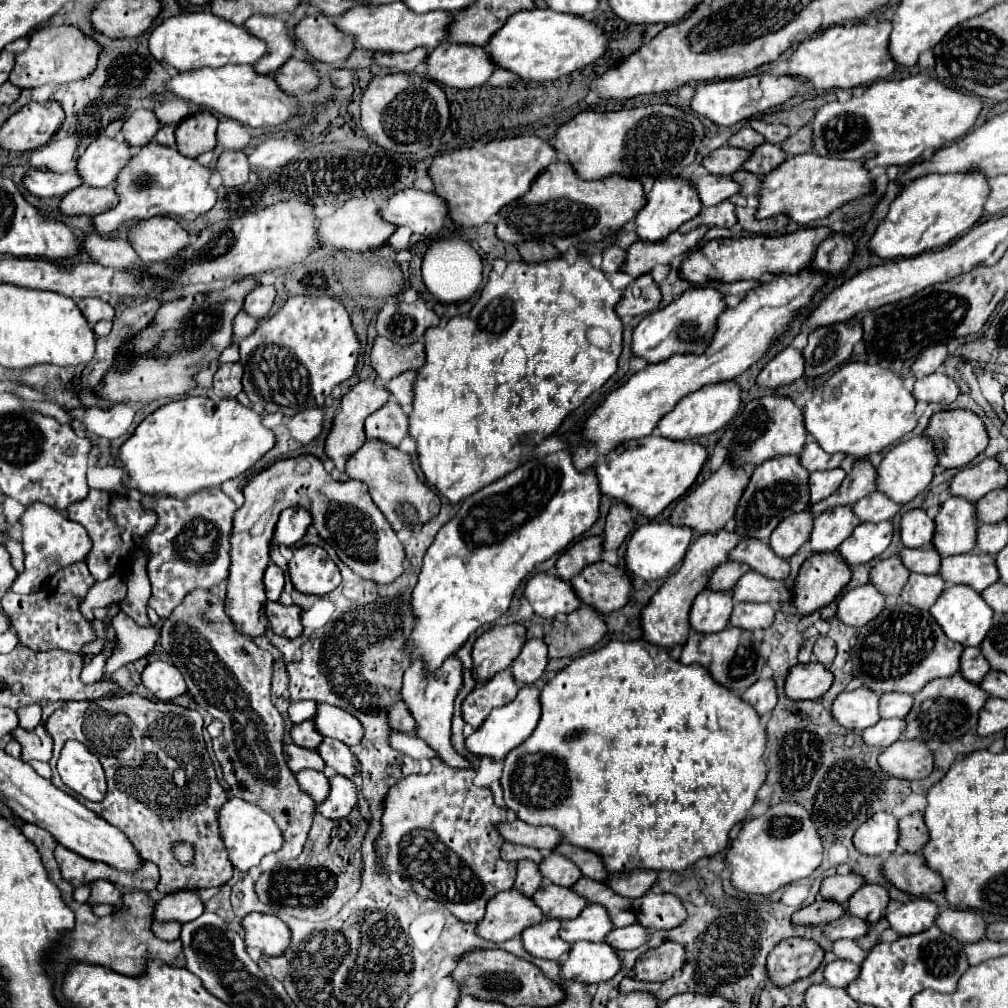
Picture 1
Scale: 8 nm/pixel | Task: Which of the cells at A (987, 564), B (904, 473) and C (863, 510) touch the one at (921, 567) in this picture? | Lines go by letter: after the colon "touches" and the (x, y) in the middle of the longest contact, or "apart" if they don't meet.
A: touches (940, 564)
B: apart
C: apart

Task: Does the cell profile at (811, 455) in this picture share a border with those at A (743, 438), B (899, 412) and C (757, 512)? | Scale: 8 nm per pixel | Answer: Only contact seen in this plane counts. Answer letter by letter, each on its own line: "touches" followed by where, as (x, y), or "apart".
A: touches (804, 445)
B: touches (825, 450)
C: touches (802, 465)

